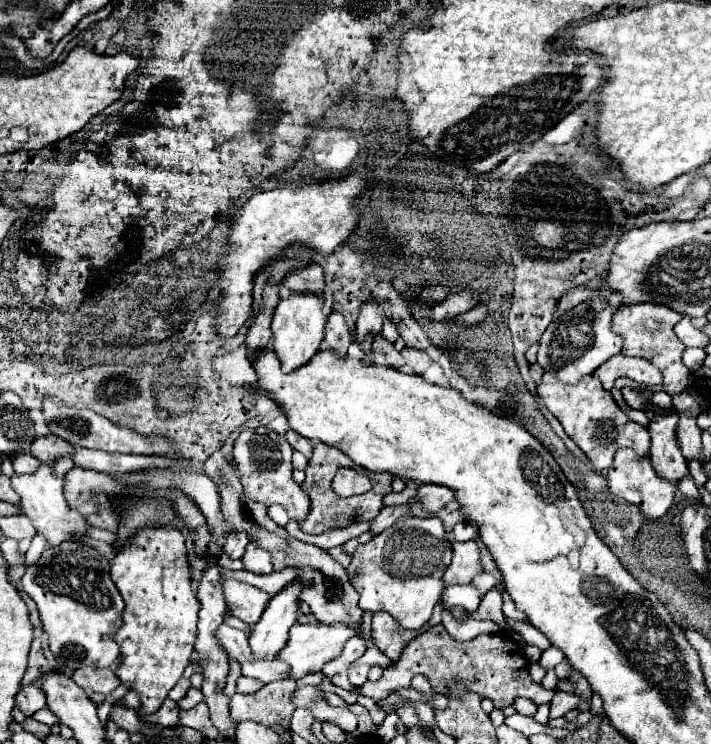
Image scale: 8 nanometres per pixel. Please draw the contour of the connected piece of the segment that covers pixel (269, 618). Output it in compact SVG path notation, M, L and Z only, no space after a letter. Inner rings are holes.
M302 580L288 582L278 594L274 594L250 632L250 648L256 660L274 660L288 640L288 630L298 624L300 616L300 592L304 590Z

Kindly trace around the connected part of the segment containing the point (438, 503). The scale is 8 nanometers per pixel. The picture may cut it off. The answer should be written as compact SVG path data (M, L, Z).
M420 484L418 488L418 498L426 512L442 510L450 500L454 500L454 496L454 490L440 484Z

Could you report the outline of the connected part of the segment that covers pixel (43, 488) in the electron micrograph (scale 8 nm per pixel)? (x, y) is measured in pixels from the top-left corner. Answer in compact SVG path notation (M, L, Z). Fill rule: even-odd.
M40 464L40 468L34 470L32 474L14 474L10 478L10 482L12 482L12 488L20 496L22 512L32 520L36 530L48 538L48 544L60 544L62 540L66 540L74 534L82 534L88 528L88 524L84 522L84 516L68 508L66 498L62 496L64 482L62 482L62 478L52 474L48 464Z

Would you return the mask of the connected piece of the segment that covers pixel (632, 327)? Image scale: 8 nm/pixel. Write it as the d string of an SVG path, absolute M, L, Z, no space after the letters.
M638 302L638 304L620 306L616 312L616 318L614 318L614 330L624 338L622 354L640 356L640 358L650 360L662 372L664 392L668 392L668 394L678 394L690 386L688 384L690 370L682 364L682 352L686 346L672 332L674 324L680 318L682 318L680 312L676 312L668 306L662 306L662 304L654 304L654 302Z

